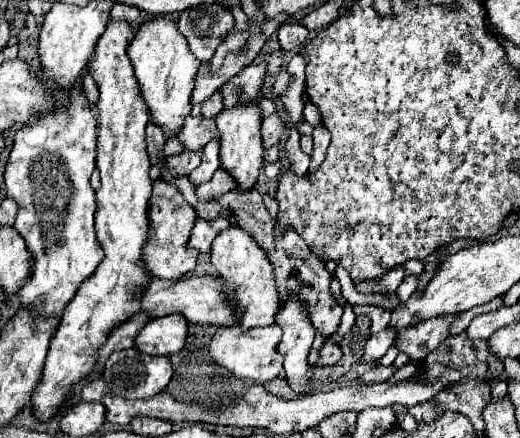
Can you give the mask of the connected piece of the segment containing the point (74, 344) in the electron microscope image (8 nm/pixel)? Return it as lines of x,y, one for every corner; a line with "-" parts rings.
110,20
86,66
100,88
96,166
102,186
96,192
96,238
106,256
92,278
82,282
76,296
64,308
62,320
50,340
42,378
32,392
32,418
38,422
48,422
66,402
72,388
92,374
98,362
98,350
114,328
140,312
142,294
150,282
150,272
142,258
150,230
148,198
152,194
152,180
148,176
150,160
146,152
146,124
150,112
148,106
144,106
138,80
134,78
134,66
126,54
126,42
132,40
132,34
134,30
128,22

